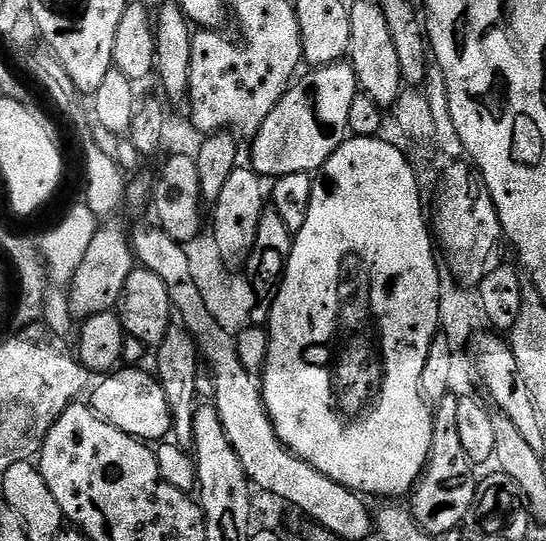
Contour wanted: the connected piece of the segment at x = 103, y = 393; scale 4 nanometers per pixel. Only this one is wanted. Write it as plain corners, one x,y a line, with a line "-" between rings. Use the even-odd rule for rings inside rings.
119,368
100,382
103,383
95,391
90,391
89,405
98,417
113,424
113,428
121,428
121,432
148,444
162,443
171,434
169,400
154,373
146,374
143,368

